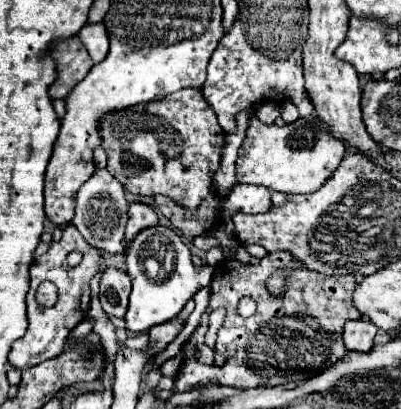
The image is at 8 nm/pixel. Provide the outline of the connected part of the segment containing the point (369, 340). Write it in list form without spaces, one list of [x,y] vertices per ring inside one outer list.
[[[357,319],[357,321],[347,321],[343,327],[343,343],[347,351],[359,351],[367,353],[373,347],[377,327],[369,323],[369,319]]]

